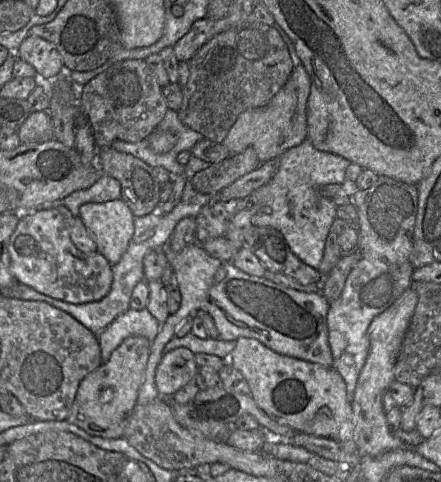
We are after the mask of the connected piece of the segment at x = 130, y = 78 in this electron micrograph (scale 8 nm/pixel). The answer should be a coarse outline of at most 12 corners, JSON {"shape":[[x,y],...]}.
{"shape":[[142,59],[80,87],[98,149],[146,139],[168,109]]}

